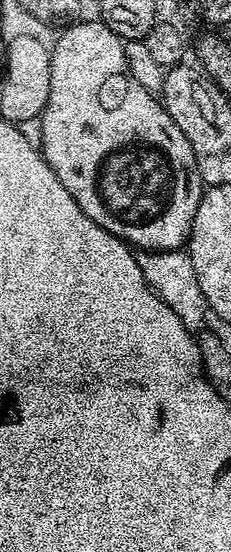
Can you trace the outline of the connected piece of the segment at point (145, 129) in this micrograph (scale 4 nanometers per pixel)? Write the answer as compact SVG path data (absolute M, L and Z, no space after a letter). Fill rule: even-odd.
M93 18L84 20L81 24L72 22L63 29L64 33L56 40L56 45L51 45L52 61L50 62L50 98L44 107L44 115L39 117L41 122L41 142L44 161L54 170L58 182L66 186L70 198L74 198L76 205L98 226L102 226L110 234L114 234L125 244L136 250L145 252L174 252L183 249L188 243L188 235L194 222L194 214L200 205L202 195L202 181L196 163L194 162L194 150L190 150L190 142L186 142L186 134L178 130L178 122L170 118L170 114L164 109L163 103L153 93L147 92L128 72L126 66L126 54L124 53L124 41L110 26L106 26L103 20Z

